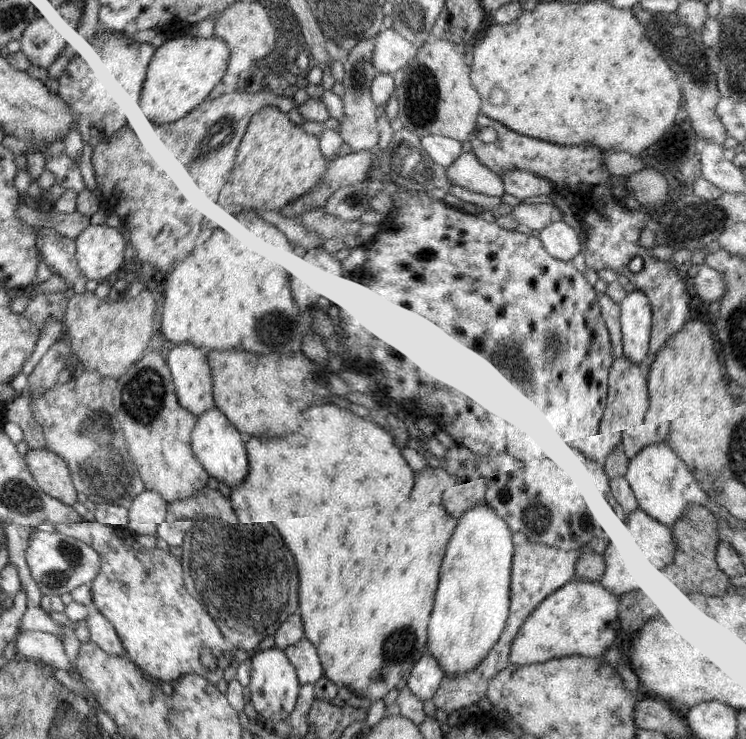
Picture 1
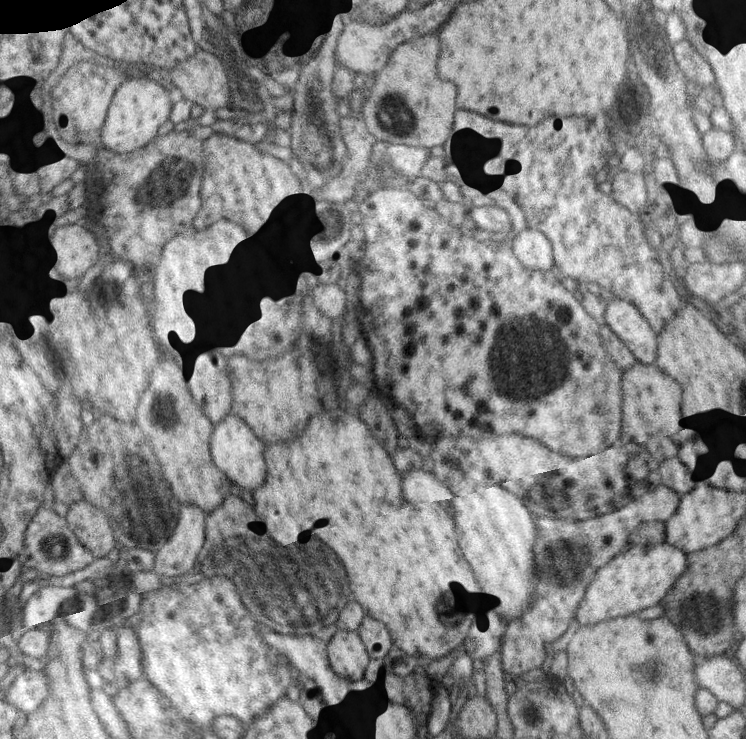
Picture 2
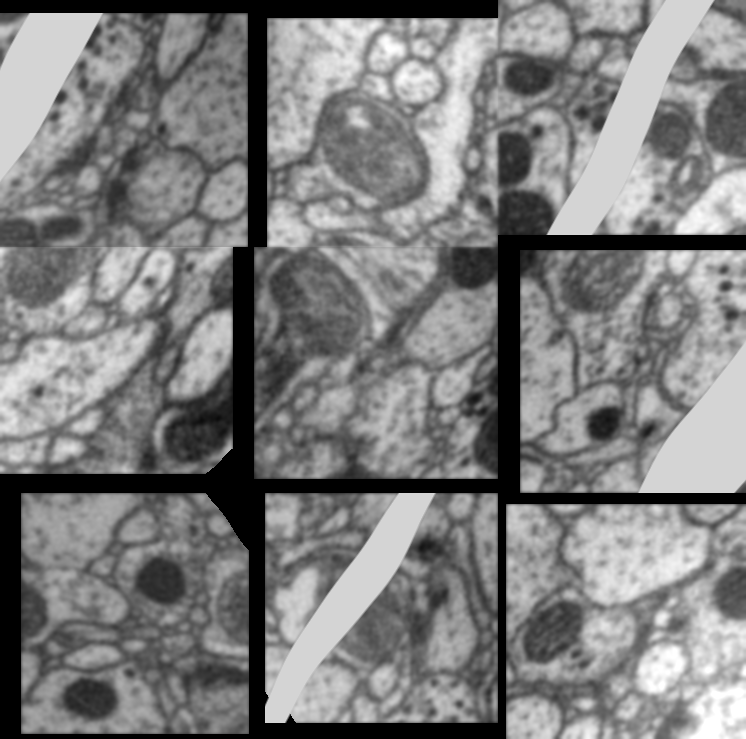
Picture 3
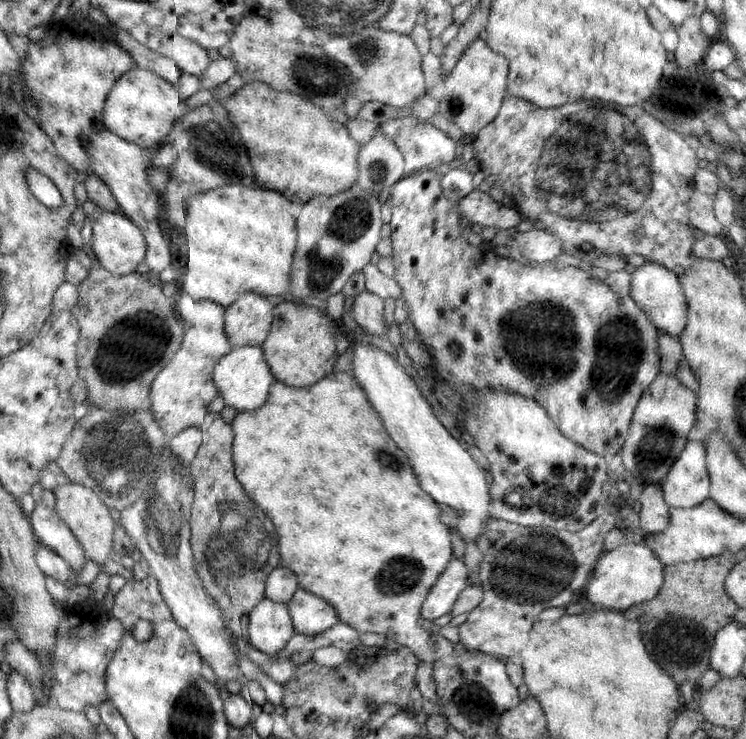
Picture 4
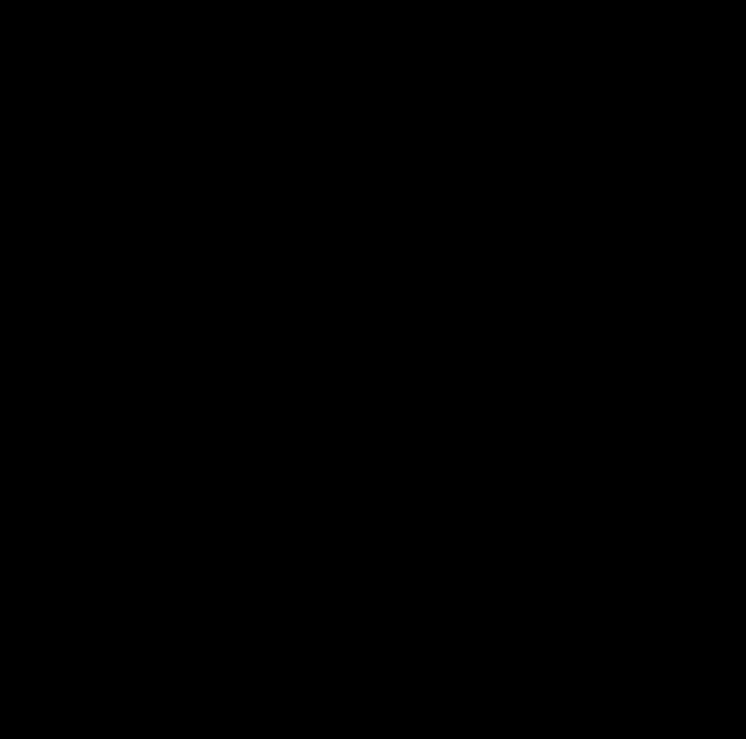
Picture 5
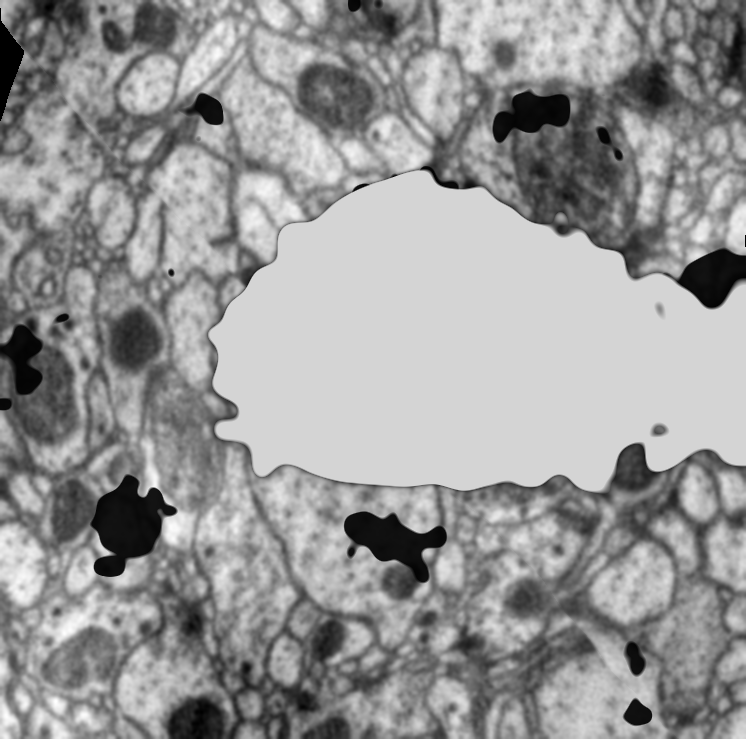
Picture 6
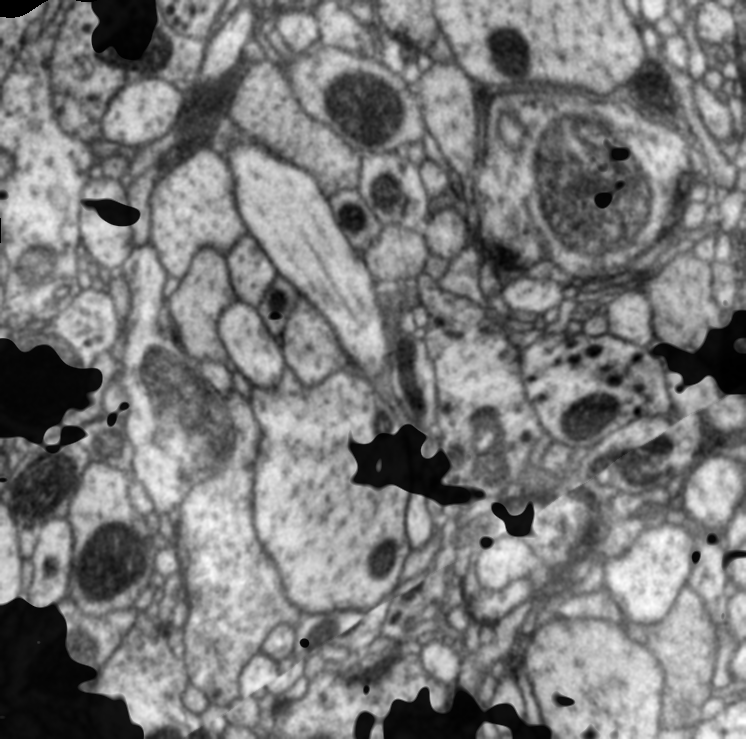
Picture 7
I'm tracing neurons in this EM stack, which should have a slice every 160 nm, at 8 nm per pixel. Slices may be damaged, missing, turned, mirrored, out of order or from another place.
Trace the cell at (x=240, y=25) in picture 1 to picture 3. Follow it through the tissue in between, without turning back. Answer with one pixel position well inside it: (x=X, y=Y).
(x=453, y=639)

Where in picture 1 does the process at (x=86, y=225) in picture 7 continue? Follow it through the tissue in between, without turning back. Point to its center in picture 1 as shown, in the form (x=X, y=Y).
(x=101, y=252)

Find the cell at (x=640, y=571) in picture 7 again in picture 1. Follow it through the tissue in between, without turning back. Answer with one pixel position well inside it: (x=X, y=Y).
(x=581, y=619)

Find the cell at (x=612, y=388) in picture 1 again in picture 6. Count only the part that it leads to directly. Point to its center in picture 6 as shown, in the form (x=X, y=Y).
(x=635, y=462)

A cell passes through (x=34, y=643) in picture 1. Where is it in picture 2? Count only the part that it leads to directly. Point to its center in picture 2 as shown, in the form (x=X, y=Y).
(x=29, y=691)

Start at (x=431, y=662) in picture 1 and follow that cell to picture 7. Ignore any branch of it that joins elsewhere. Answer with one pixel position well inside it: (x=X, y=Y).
(x=419, y=526)

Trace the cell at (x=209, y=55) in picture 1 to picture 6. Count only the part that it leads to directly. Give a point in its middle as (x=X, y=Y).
(x=148, y=90)

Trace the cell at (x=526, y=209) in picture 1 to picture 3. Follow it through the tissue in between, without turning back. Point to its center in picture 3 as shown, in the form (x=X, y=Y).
(x=669, y=313)

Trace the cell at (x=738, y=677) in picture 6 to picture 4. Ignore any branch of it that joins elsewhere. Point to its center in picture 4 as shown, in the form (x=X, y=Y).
(x=729, y=651)

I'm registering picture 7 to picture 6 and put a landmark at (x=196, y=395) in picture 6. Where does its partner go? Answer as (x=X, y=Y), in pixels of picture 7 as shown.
(x=207, y=387)

